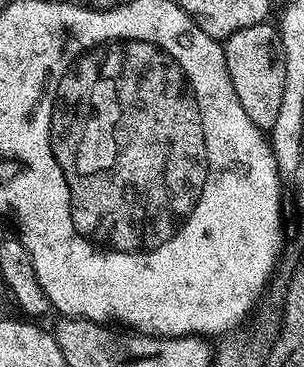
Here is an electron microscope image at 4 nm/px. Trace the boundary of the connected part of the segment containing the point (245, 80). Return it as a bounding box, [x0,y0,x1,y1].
[222,20,286,132]

